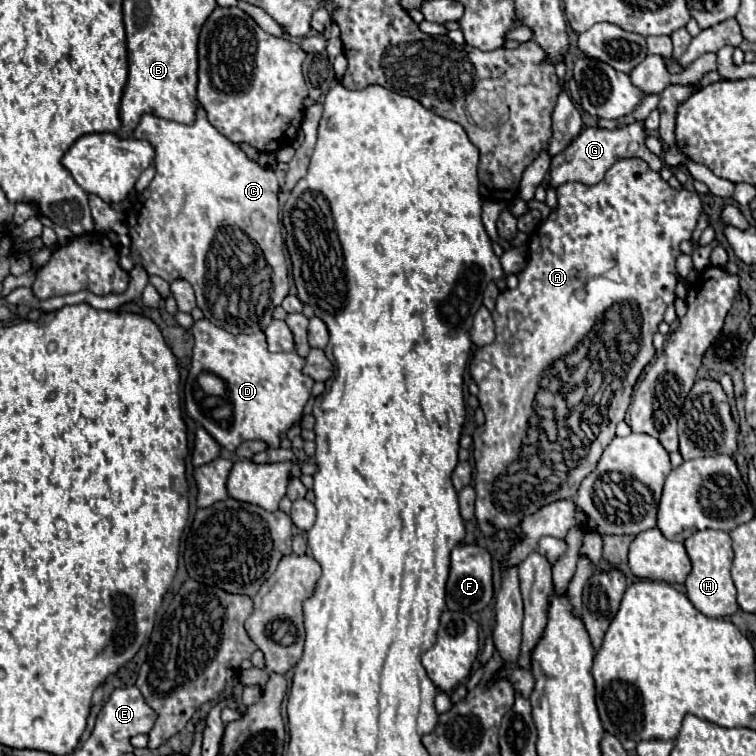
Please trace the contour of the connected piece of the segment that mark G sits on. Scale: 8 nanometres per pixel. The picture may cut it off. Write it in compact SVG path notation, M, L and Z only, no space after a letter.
M635 122L627 128L617 128L617 130L605 130L605 128L587 128L583 130L567 148L563 154L555 156L551 160L549 168L549 188L557 188L565 182L583 182L583 184L597 184L603 180L605 172L609 166L617 162L617 158L641 158L649 164L651 170L659 172L663 168L663 162L659 156L647 150L645 146L645 126L643 122Z

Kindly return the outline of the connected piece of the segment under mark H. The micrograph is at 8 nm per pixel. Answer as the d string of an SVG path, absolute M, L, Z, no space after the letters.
M699 530L691 538L685 540L687 554L691 558L693 570L689 572L685 580L685 590L689 602L705 616L711 618L723 618L731 616L739 610L735 600L735 584L731 580L731 562L733 562L733 550L731 550L731 536L721 530Z

